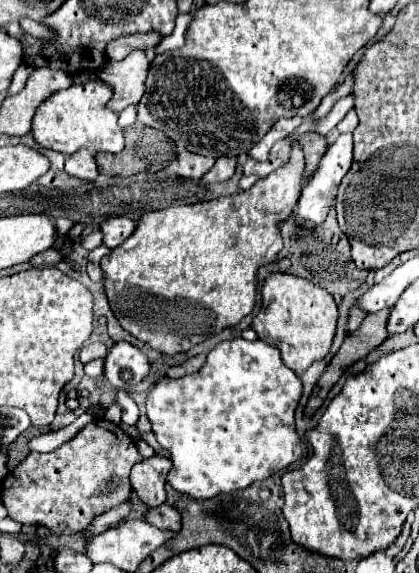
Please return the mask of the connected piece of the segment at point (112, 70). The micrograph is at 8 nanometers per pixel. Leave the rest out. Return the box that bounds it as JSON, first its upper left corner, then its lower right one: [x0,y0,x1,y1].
[97,50,149,110]

